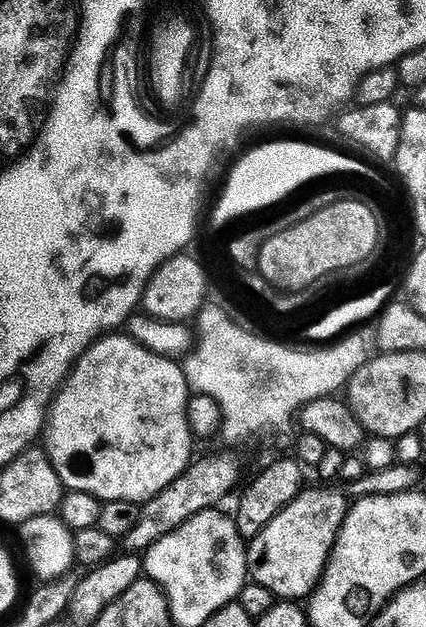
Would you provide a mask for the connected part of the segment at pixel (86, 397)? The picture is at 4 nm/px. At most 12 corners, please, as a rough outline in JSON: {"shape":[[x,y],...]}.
{"shape":[[130,336],[45,414],[68,490],[144,503],[192,464],[187,374]]}

